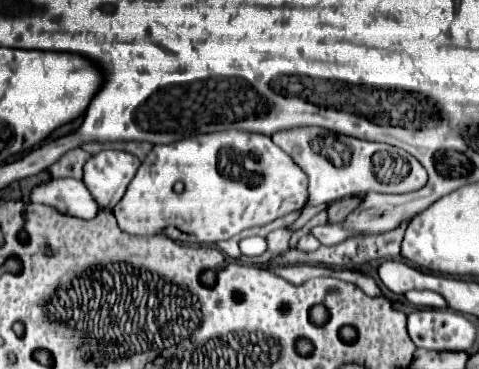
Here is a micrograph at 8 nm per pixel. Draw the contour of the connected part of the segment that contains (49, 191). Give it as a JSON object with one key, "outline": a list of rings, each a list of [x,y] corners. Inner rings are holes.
{"outline":[[[49,179],[33,189],[30,201],[51,205],[65,215],[81,219],[93,219],[101,209],[97,207],[95,197],[85,189],[85,183],[77,179]]]}

